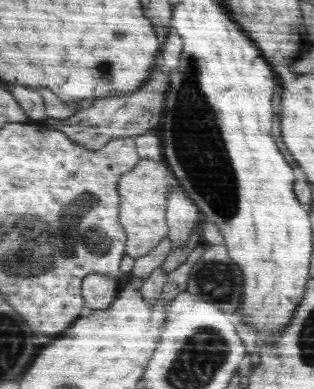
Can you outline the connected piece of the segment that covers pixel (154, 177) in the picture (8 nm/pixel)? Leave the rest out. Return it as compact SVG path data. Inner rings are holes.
M141 158L134 171L122 177L122 225L130 233L130 245L126 245L126 256L134 260L146 256L168 237L168 195L172 185L169 166L164 159Z

